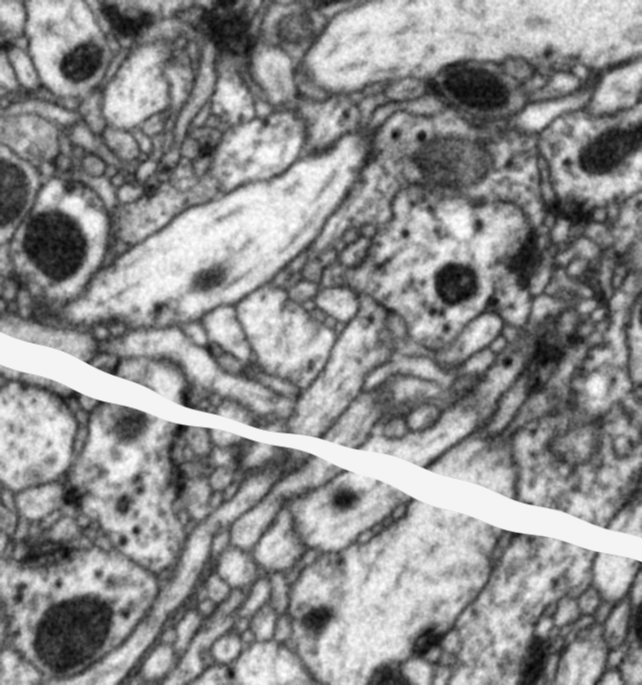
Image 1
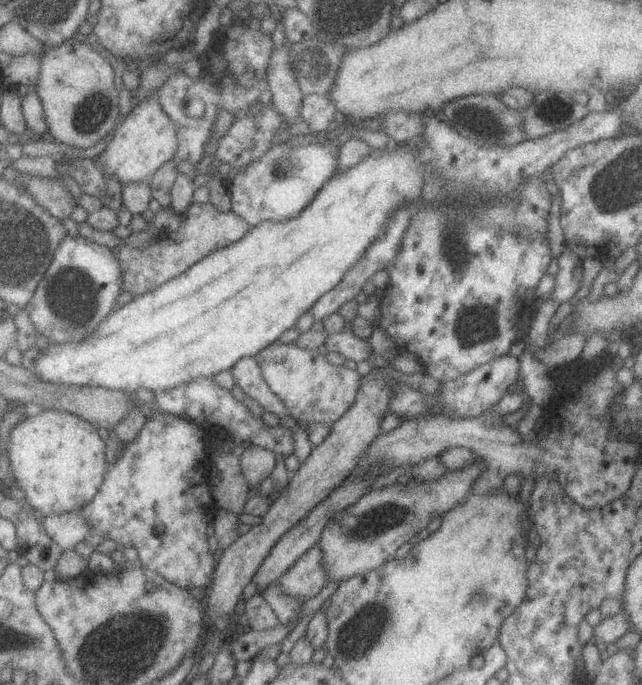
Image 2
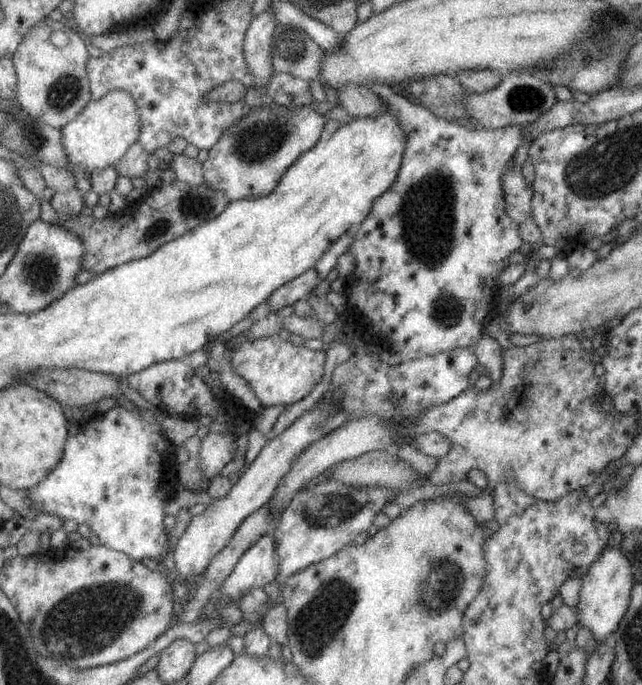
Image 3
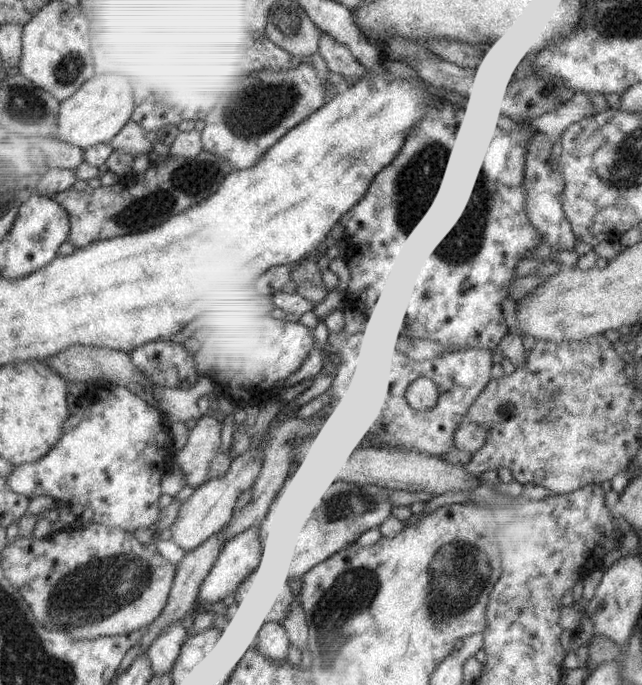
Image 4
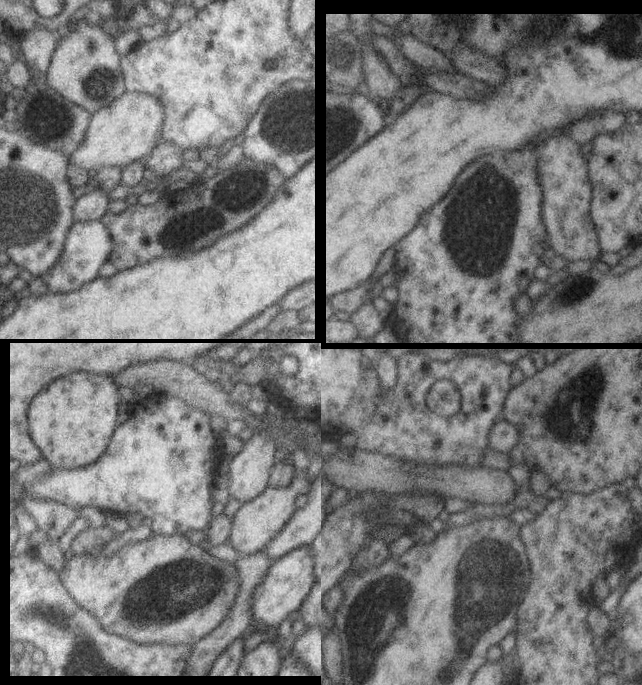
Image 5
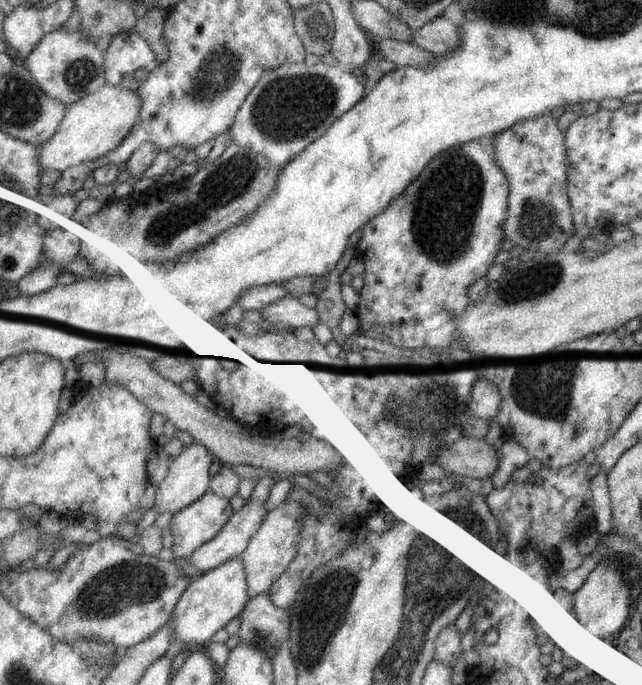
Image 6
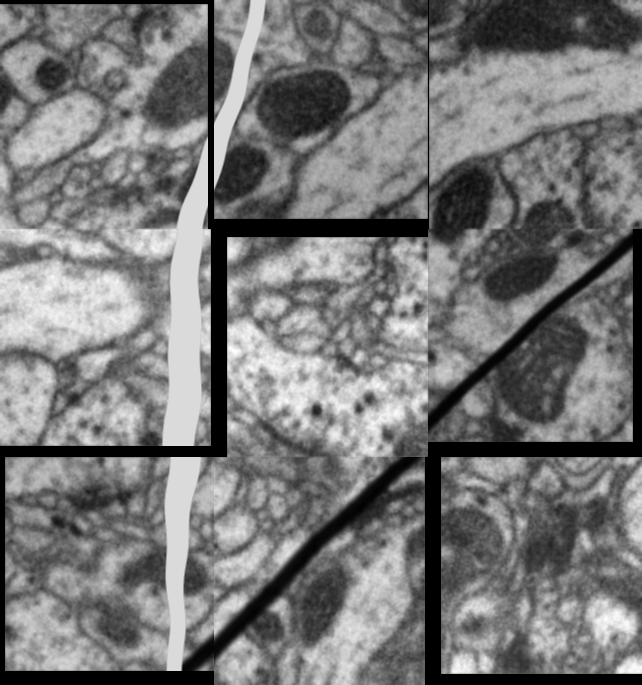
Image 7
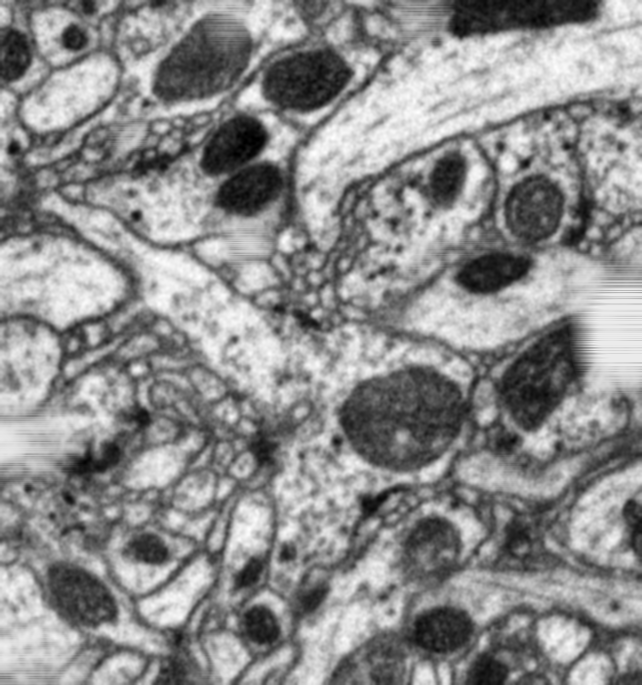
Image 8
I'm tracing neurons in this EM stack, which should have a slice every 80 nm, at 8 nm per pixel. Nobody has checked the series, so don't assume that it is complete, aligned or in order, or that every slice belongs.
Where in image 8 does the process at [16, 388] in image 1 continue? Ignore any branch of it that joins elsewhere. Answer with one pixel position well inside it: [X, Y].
[11, 369]

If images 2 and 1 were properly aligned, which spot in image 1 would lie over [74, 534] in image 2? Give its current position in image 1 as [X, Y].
[37, 508]

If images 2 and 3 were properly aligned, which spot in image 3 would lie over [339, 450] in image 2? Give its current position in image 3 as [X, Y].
[303, 433]

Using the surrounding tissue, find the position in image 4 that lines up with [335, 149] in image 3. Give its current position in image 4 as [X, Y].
[330, 124]

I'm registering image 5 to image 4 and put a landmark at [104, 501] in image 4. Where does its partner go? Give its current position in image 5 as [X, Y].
[160, 509]

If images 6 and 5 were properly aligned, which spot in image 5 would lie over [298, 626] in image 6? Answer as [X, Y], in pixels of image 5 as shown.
[350, 638]

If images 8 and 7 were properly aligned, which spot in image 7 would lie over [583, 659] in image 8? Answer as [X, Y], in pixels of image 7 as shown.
[630, 652]

